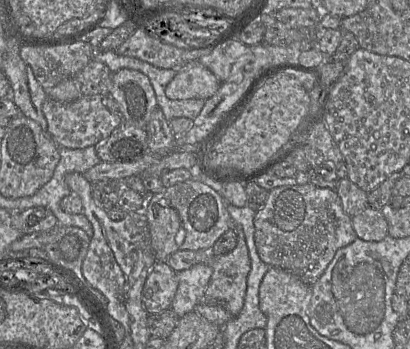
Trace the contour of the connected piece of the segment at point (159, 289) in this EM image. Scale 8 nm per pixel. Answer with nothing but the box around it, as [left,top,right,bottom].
[142,261,177,314]

